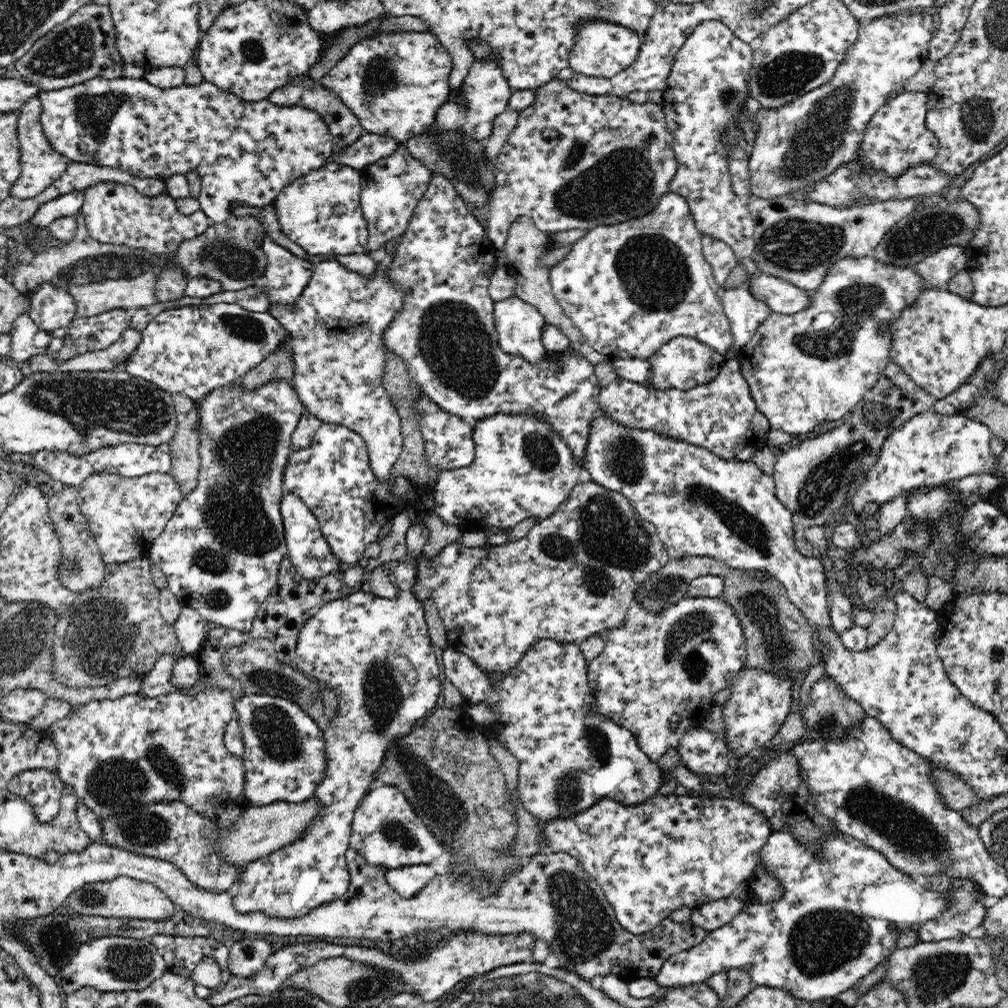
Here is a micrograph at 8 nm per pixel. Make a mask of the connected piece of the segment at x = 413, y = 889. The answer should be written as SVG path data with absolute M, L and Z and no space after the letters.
M429 864L387 869L385 872L390 888L404 898L418 894L435 875L436 872Z

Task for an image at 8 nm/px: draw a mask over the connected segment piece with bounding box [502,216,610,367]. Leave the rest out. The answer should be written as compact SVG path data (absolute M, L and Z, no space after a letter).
M520 216L512 222L502 251L507 256L508 268L513 272L516 279L515 296L527 304L532 304L544 316L546 323L558 328L569 339L569 346L578 350L580 355L584 356L592 365L599 367L602 364L607 364L610 359L592 348L580 330L564 315L563 309L553 294L549 279L550 267L538 263L538 258L550 247L552 244L549 240L549 234L536 227L530 217Z

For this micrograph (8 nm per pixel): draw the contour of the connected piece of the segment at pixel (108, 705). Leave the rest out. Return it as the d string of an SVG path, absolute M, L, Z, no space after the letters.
M208 687L194 696L175 692L146 698L136 693L114 700L88 702L45 730L59 754L56 771L24 771L11 779L7 785L8 791L22 797L32 807L40 823L51 822L59 814L62 794L65 787L70 786L81 804L90 808L99 821L116 817L139 806L178 801L216 823L218 828L227 829L250 808L244 795L244 761L241 757L232 755L224 745L224 728L236 717L236 697L234 692Z

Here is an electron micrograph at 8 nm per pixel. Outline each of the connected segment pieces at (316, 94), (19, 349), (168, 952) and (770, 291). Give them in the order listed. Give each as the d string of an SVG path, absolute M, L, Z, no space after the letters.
M298 76L294 80L290 80L286 85L282 89L276 90L267 99L275 105L305 106L308 110L317 112L328 125L332 135L334 144L333 154L338 154L344 146L354 144L365 133L358 117L354 116L354 113L336 95L322 87L318 81L314 81L308 76Z
M28 313L16 317L14 328L9 334L10 339L12 339L10 358L15 363L22 364L36 354L49 355L45 349L37 348L34 345L34 338L39 330Z
M155 934L150 941L163 956L168 973L191 977L196 965L202 959L210 957L218 963L222 973L222 982L217 990L222 990L233 975L228 970L228 947L213 937Z
M760 272L756 276L748 276L747 284L755 298L762 300L773 313L794 315L811 306L811 292L783 278Z

